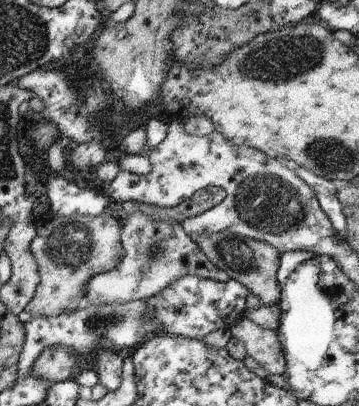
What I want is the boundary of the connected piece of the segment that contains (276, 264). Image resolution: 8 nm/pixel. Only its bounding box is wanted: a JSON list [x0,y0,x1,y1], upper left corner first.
[194,231,282,306]

